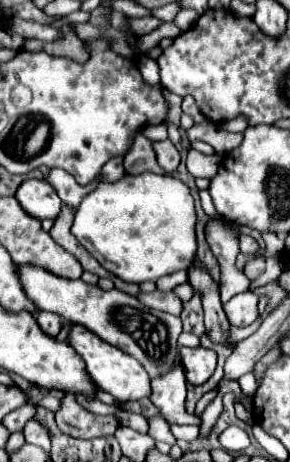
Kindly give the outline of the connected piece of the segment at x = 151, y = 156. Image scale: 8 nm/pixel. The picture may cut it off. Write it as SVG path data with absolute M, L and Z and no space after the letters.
M141 133L135 135L133 145L129 147L123 165L125 165L125 171L129 175L139 175L139 173L145 173L145 171L165 175L165 171L159 167L157 159L155 159L155 151L151 147L151 141L147 137L143 137Z

